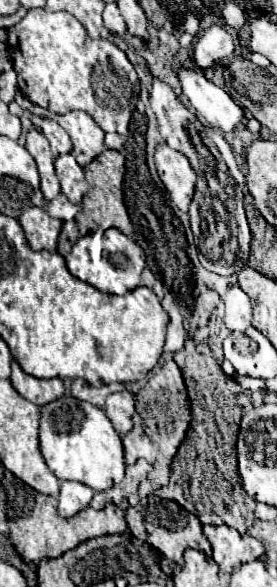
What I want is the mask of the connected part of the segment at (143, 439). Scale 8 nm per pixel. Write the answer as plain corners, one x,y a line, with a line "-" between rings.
134,415
134,427
122,435
122,443
124,443
124,455
126,455
126,463
136,463
140,457
148,459
150,463
154,463
156,459
156,451
154,445
150,441
150,437
144,433
142,425
140,425
140,417

